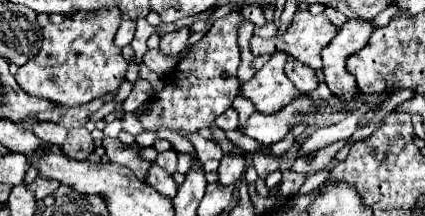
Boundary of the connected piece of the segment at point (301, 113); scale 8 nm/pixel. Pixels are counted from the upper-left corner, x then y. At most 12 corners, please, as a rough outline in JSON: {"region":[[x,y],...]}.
{"region":[[309,95],[279,113],[253,113],[245,133],[263,145],[281,141],[303,117],[319,113]]}

